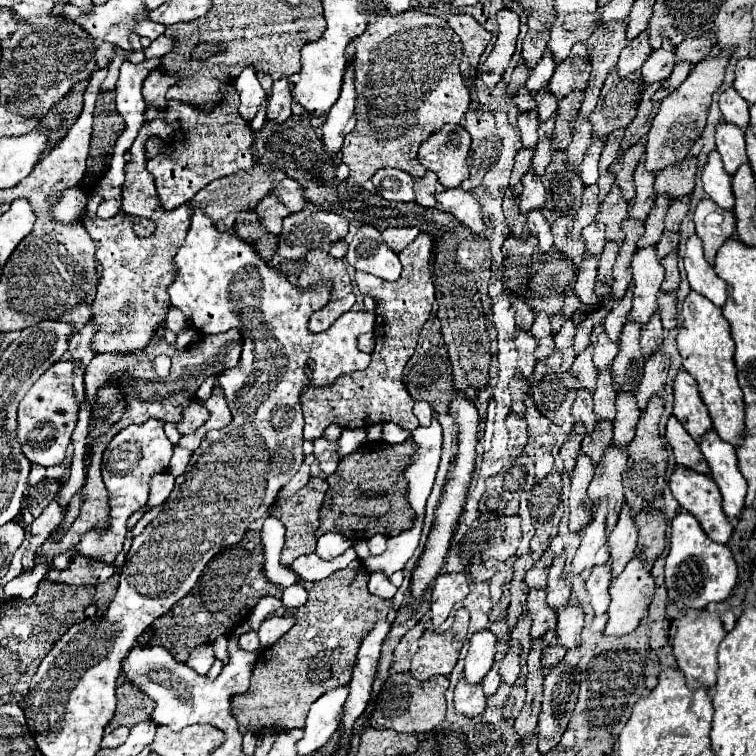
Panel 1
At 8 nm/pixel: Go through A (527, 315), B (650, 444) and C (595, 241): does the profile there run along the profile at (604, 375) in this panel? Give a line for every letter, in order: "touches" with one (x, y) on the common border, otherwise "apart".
A: apart
B: apart
C: apart

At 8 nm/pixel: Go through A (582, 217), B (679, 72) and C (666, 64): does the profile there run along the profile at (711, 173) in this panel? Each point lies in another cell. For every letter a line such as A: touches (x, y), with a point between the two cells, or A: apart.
A: apart
B: apart
C: apart

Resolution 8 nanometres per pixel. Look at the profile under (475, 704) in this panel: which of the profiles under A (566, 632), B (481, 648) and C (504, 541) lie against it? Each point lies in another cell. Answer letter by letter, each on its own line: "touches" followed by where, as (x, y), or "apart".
A: apart
B: touches (470, 681)
C: apart

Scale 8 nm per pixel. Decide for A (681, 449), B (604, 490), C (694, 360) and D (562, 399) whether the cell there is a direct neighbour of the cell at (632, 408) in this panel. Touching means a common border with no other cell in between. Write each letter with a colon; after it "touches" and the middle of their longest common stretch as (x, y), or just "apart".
A: apart
B: touches (619, 445)
C: apart
D: apart

